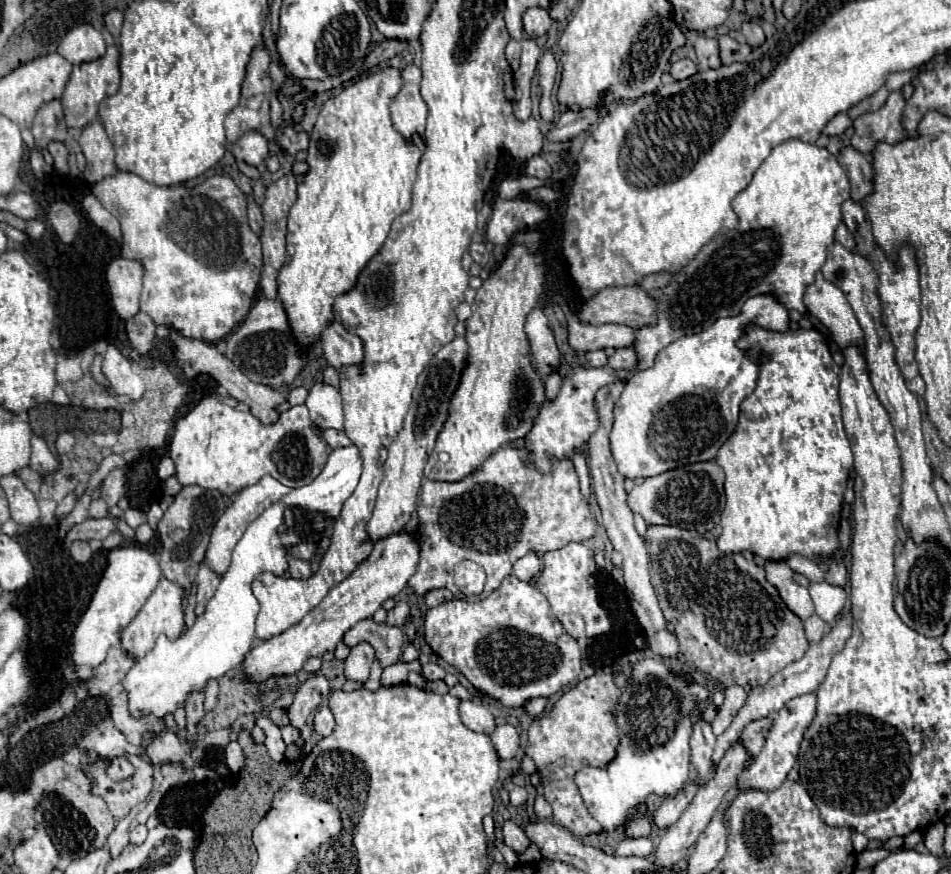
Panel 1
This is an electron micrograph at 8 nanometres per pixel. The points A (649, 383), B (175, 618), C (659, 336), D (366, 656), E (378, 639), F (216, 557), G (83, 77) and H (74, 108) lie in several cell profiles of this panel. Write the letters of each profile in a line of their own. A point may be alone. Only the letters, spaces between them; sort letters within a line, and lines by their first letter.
A
B
C
D
E
F
G H

